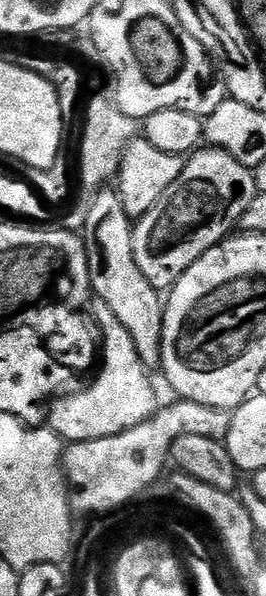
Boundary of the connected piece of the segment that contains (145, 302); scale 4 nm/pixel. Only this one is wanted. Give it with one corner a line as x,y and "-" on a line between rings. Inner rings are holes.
109,188
102,189
94,195
94,198
95,200
85,218
85,230
83,229
85,247
88,250
88,270
91,276
92,293
98,298
98,301
107,304
115,312
116,319
130,333
146,370
150,372
158,371
161,367
162,320
164,318
162,295
139,272
139,266
134,261
133,222
123,208
121,198
118,197
116,191

